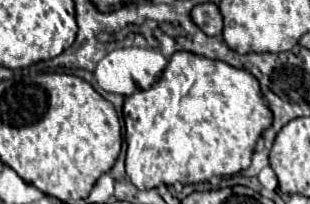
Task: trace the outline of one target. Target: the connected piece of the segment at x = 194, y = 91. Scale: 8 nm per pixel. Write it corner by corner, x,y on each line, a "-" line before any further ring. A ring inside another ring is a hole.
177,52
171,56
161,78
147,90
139,90
125,98
123,104
125,138
127,138
127,176
139,188
157,188
159,184
197,184
211,176
231,176
251,164
257,138
271,126
271,110
263,104
257,78
233,68
221,60
211,60
191,52

